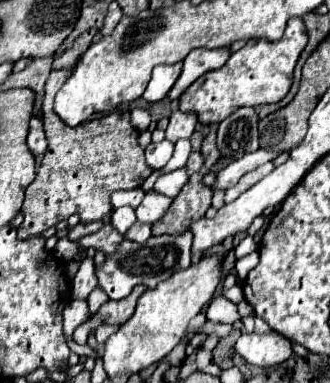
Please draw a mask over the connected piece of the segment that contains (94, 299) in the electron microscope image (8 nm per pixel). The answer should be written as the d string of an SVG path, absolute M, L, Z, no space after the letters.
M96 287L90 295L88 295L88 307L90 307L90 313L96 313L98 309L100 309L100 305L104 305L106 301L108 301L108 297L106 297L106 293L100 289L100 287Z

